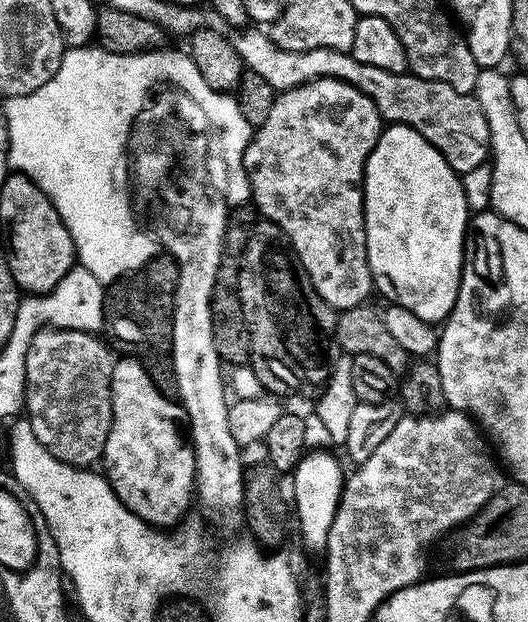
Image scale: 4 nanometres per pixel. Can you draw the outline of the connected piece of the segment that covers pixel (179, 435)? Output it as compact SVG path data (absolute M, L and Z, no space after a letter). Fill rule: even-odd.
M117 359L112 366L112 425L104 447L102 472L120 501L135 516L153 528L168 530L179 525L189 515L188 507L194 504L196 462L195 450L189 437L188 416L181 403L156 389L156 384L139 360L124 359L128 360Z

